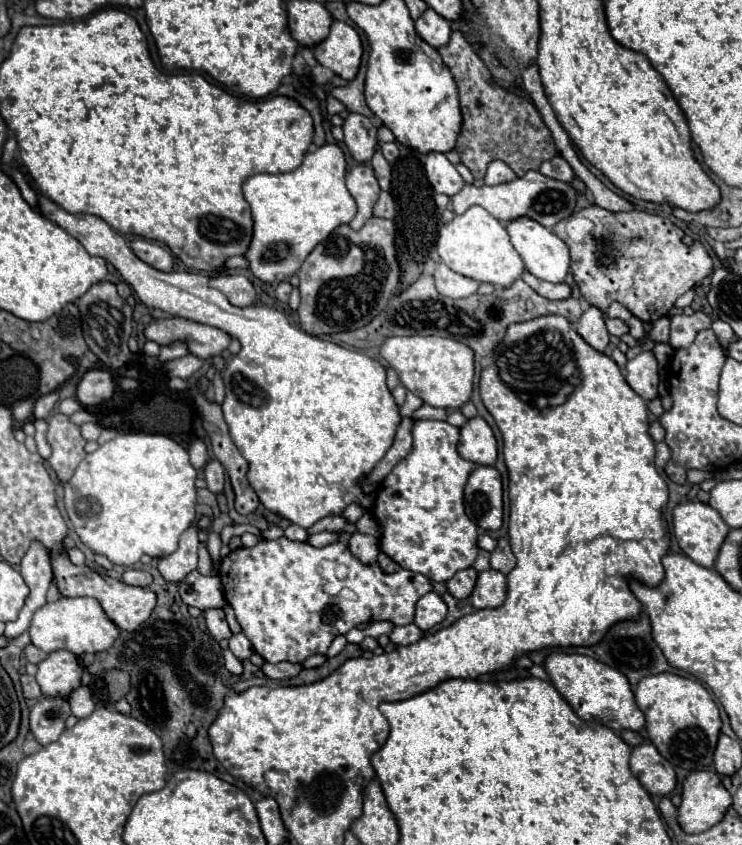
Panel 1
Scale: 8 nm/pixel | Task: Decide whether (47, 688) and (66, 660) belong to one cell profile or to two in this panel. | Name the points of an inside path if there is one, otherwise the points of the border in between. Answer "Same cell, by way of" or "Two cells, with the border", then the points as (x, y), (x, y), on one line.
Same cell, by way of (50, 668)

